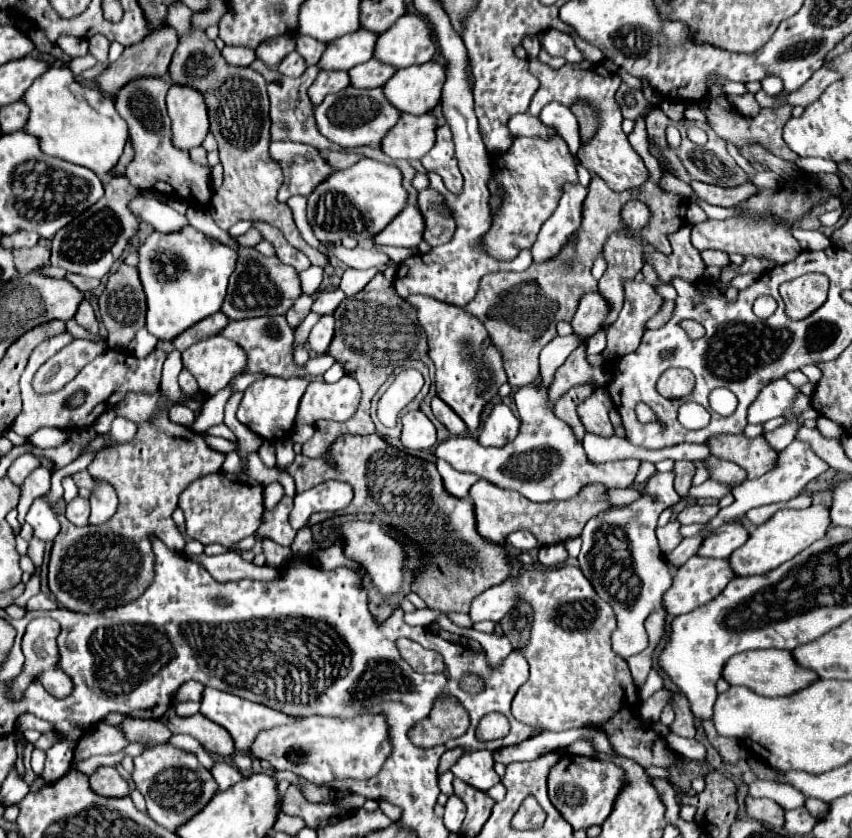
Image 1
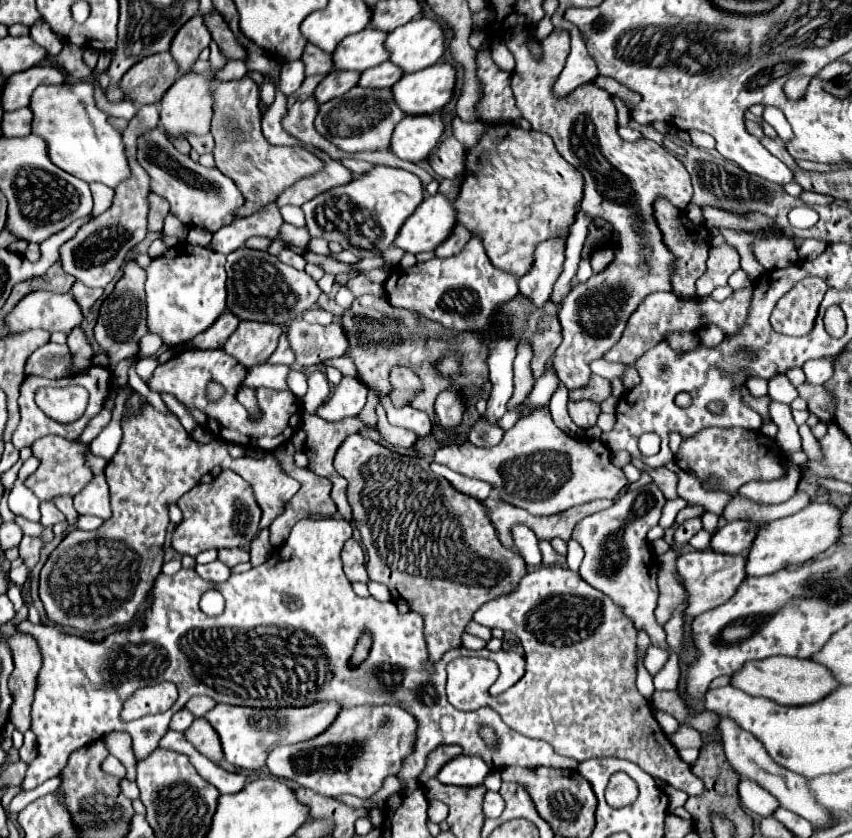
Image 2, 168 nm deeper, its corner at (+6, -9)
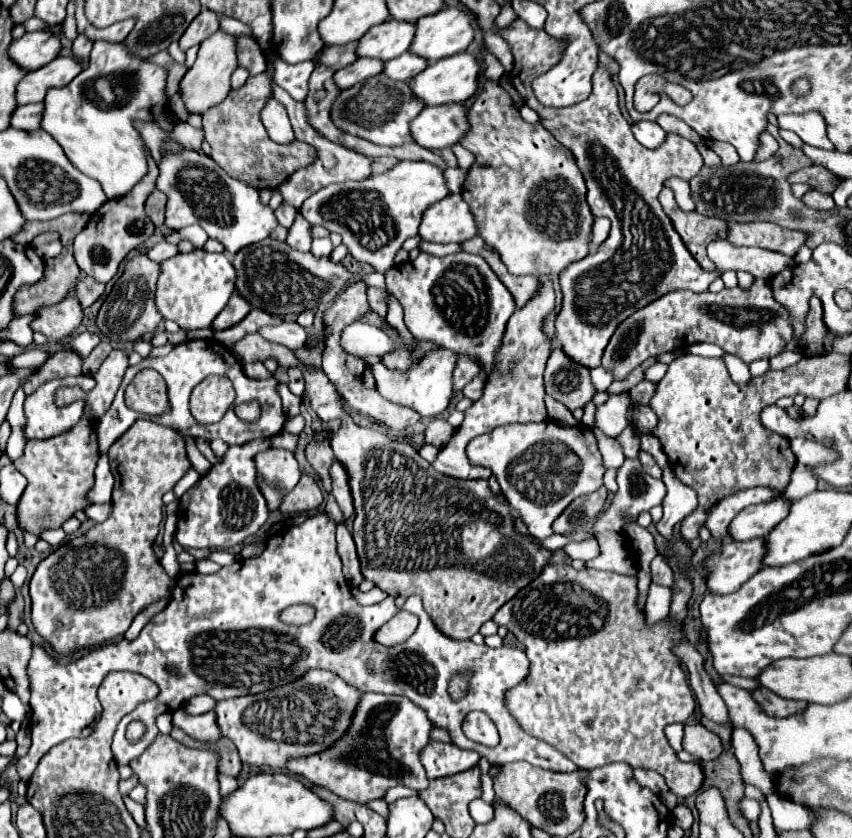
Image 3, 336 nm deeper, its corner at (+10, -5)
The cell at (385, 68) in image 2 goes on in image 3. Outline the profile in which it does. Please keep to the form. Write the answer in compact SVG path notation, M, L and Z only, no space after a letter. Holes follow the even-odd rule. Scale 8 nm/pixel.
M406 52L406 54L386 62L384 74L392 80L410 80L410 78L414 78L414 74L420 74L426 66L428 66L426 58Z

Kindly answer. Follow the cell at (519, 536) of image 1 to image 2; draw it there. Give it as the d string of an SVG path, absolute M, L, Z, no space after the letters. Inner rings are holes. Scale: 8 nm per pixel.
M540 540L540 542L538 542L538 548L540 548L540 554L542 554L542 564L544 564L544 566L552 566L552 564L564 564L564 562L566 562L562 556L558 556L558 554L554 552L554 548L550 546L550 542Z

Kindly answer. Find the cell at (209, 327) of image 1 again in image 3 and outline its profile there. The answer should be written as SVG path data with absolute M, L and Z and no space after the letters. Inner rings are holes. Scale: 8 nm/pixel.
M232 294L232 298L230 298L230 302L226 304L226 308L216 316L216 320L214 320L214 330L226 330L226 328L232 328L232 326L236 326L238 322L242 322L244 320L244 316L248 314L252 310L252 306L250 306L250 302L248 300L244 300L240 294Z

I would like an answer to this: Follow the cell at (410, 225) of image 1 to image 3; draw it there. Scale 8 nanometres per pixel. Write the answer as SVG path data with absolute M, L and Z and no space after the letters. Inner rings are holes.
M450 194L444 202L438 202L424 212L420 236L428 242L440 244L466 242L478 236L478 224L470 212L470 206L460 198L460 194Z

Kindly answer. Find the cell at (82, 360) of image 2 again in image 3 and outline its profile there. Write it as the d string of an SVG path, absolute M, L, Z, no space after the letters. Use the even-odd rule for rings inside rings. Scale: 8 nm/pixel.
M62 350L56 352L52 358L48 358L48 362L38 370L38 374L34 374L26 386L24 386L24 394L30 396L38 390L38 386L42 386L44 382L52 380L52 378L64 378L64 376L78 376L82 374L82 358L70 350Z

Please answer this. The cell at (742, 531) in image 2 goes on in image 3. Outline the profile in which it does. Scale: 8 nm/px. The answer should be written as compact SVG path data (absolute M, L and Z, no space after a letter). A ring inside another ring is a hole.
M784 496L772 498L770 502L746 506L730 526L732 540L752 540L752 538L766 538L770 530L782 522L790 512L790 500Z

